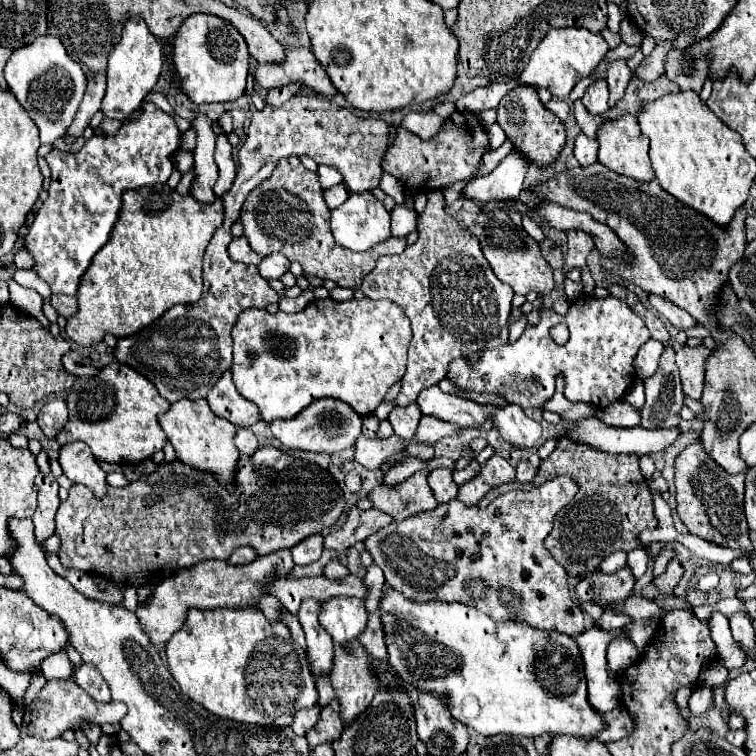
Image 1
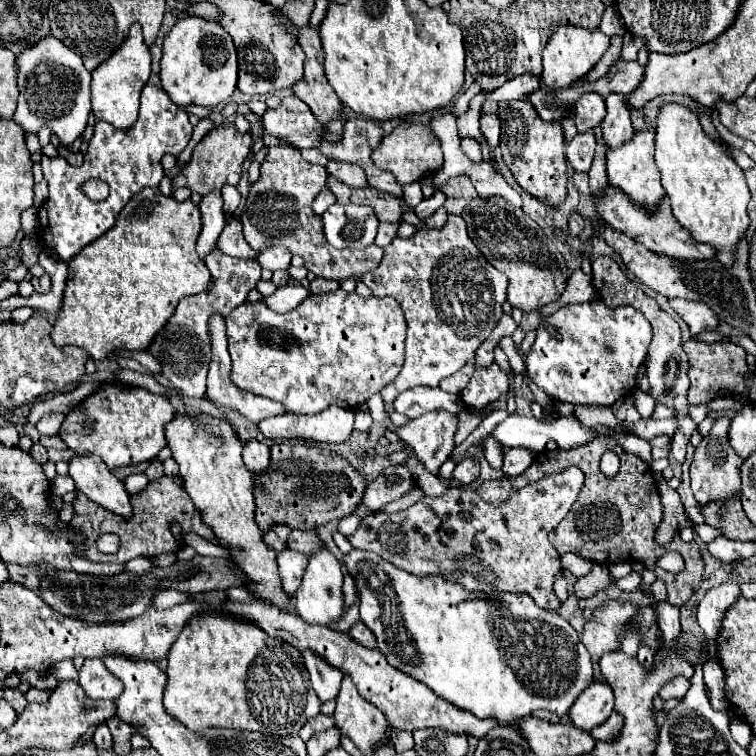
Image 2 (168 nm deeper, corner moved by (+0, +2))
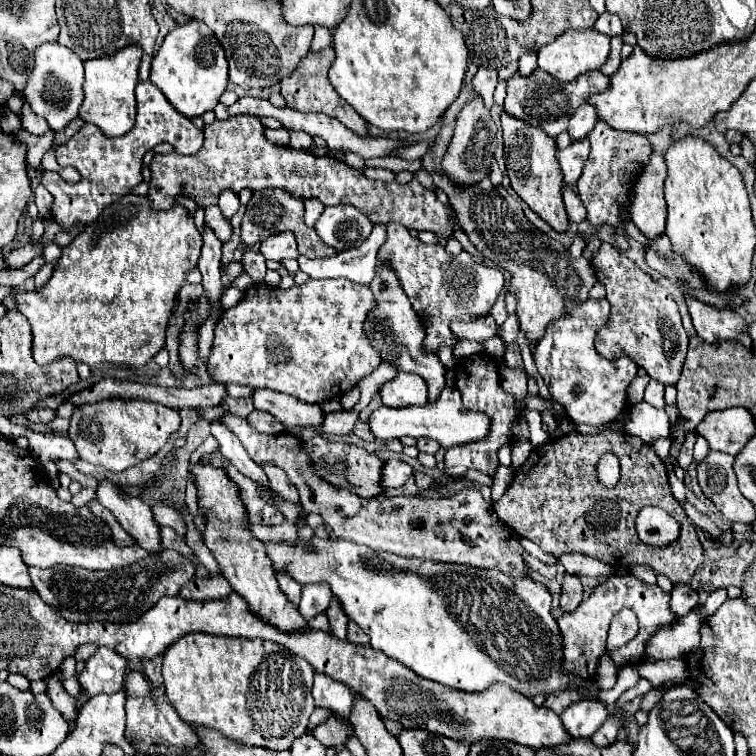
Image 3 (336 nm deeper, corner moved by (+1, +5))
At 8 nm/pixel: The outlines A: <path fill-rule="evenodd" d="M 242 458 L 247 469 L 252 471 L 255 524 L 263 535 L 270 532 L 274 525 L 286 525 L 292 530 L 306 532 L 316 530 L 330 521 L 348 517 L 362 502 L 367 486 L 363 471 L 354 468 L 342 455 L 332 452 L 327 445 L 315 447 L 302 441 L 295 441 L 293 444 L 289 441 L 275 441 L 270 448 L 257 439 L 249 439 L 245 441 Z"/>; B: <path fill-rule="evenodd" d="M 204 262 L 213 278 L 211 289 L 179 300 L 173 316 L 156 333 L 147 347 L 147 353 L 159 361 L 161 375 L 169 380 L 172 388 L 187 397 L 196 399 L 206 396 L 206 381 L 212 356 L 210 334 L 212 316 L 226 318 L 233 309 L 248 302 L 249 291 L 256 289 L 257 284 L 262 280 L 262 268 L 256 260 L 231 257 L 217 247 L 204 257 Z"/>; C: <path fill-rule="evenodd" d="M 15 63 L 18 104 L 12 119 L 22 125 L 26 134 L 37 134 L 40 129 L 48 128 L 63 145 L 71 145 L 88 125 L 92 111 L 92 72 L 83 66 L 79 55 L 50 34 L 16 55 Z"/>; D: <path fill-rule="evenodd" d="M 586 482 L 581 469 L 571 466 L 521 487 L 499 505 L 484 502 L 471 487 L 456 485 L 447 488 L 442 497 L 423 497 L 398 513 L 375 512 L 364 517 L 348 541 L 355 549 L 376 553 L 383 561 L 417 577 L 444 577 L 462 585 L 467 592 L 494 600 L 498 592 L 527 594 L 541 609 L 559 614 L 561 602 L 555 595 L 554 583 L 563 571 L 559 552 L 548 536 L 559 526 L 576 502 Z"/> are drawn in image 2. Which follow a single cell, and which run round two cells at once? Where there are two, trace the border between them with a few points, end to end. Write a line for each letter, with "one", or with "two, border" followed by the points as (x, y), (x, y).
A: two, border (270, 448), (268, 465), (262, 472), (252, 472)
B: one
C: one
D: one

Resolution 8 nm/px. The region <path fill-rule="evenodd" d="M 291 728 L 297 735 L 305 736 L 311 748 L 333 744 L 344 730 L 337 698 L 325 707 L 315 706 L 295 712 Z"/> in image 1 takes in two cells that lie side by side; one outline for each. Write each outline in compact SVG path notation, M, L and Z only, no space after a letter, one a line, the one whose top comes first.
M337 698L331 701L331 704L320 707L319 722L307 731L305 738L311 748L318 747L322 744L333 744L343 734L344 723L340 716L340 706Z
M315 706L295 712L295 716L292 719L291 724L293 732L297 735L305 736L307 731L310 731L311 728L315 727L315 724L319 722L320 711L320 706Z

